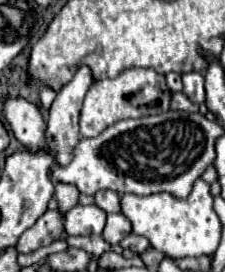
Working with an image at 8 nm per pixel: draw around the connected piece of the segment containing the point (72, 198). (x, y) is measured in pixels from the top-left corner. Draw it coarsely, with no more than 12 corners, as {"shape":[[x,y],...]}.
{"shape":[[55,181],[55,199],[61,215],[79,205],[75,185]]}

